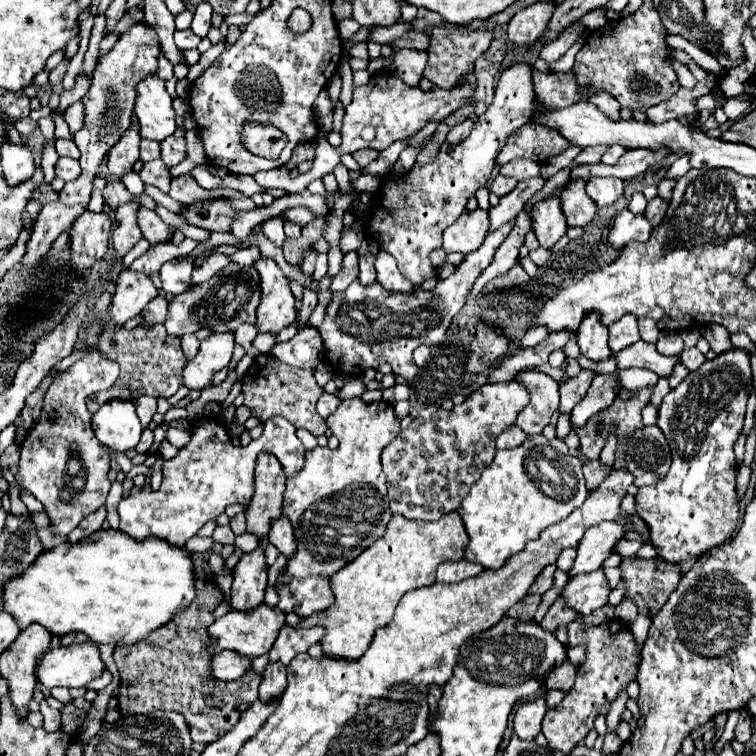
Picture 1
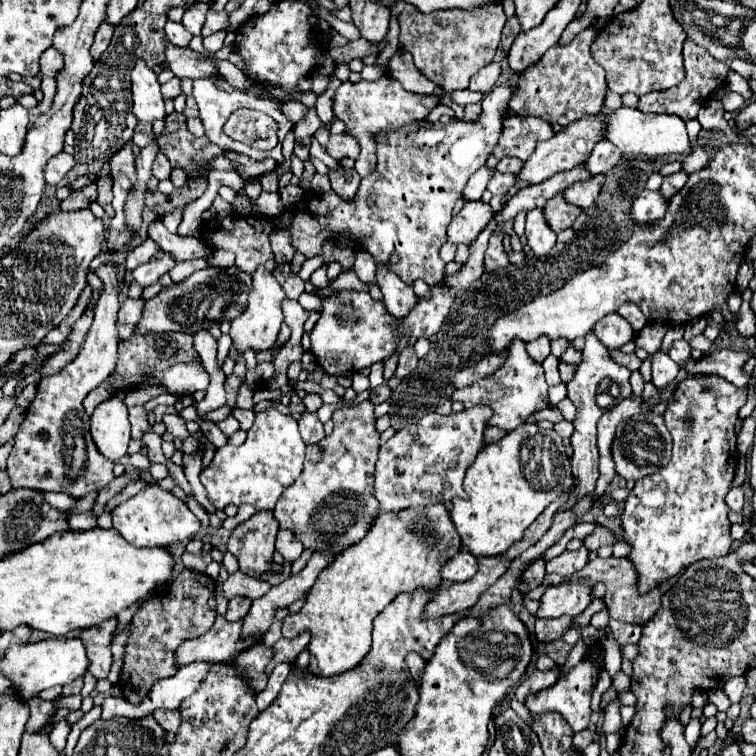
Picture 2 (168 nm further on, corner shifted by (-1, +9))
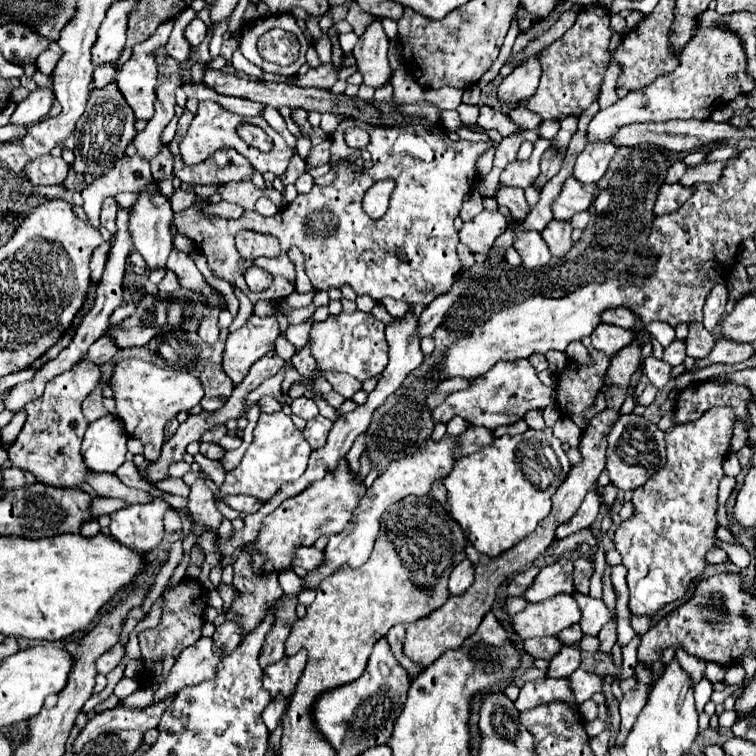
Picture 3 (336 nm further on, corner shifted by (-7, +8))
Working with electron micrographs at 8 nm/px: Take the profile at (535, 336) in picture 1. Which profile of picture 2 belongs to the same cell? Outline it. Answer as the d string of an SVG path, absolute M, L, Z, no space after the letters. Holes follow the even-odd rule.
M513 343L509 347L505 363L493 375L477 381L469 387L457 389L453 393L453 401L461 401L465 405L465 409L469 409L473 405L489 405L493 409L493 415L491 415L491 419L487 419L487 425L495 425L503 431L513 431L515 427L523 425L529 415L533 415L535 411L541 411L549 405L543 367L541 367L541 363L537 363L527 355L523 343Z

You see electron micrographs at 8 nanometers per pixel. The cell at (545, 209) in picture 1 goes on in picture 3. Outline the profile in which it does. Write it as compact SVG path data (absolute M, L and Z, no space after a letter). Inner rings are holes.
M537 230L517 234L513 246L521 254L525 268L539 268L551 260L551 252L547 250L547 242L543 240L541 232L537 232Z

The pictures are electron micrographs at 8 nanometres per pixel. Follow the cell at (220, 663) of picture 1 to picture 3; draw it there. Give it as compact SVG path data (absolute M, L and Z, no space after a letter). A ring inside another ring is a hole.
M167 696L167 700L161 700L159 704L151 704L147 708L127 708L123 704L117 704L115 708L97 714L93 720L87 722L87 726L75 740L75 744L73 744L75 752L79 752L89 740L93 740L105 732L113 732L113 730L121 730L121 728L137 730L137 732L153 730L159 724L165 708L169 708L173 698L175 696Z

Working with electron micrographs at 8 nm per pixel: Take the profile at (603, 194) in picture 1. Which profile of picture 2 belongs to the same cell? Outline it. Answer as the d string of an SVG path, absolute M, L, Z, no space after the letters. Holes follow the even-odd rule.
M603 175L585 179L585 181L577 181L577 183L569 185L569 187L563 191L563 199L565 199L569 205L575 205L575 207L579 207L579 209L589 209L589 207L595 203L595 199L597 199L603 181L605 181Z

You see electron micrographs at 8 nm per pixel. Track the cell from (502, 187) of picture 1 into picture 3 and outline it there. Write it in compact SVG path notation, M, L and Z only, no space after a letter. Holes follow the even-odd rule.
M499 186L497 192L495 192L495 200L501 206L507 206L511 210L511 216L515 220L523 220L525 214L529 212L529 206L527 206L525 196L523 196L523 188L517 188L517 186Z

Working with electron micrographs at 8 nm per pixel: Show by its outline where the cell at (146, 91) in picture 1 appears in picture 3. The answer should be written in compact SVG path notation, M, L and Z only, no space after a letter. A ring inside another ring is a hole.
M173 20L161 24L153 36L133 48L131 58L121 66L115 80L119 80L119 90L127 98L129 106L135 110L139 120L151 120L155 108L155 86L157 86L157 66L155 66L155 50L165 44L173 30Z

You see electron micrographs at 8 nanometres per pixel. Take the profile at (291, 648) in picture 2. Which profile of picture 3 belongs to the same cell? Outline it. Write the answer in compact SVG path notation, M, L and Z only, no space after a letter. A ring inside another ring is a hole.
M299 650L295 656L285 656L283 660L267 666L263 670L263 686L271 692L271 696L277 696L279 692L289 698L295 690L295 684L299 676L303 674L307 662L307 650Z

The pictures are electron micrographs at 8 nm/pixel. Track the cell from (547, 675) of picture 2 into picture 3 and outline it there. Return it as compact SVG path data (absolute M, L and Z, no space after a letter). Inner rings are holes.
M561 648L561 652L551 658L549 662L549 670L547 670L547 678L557 678L557 676L571 676L581 664L579 658L579 650L577 648Z

